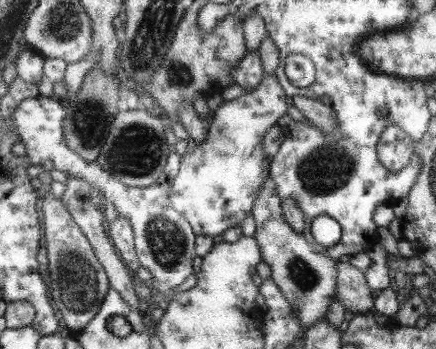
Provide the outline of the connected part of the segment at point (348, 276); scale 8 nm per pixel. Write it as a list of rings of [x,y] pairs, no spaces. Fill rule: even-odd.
[[[336,263],[336,298],[347,315],[370,312],[374,301],[364,273],[347,263]]]

